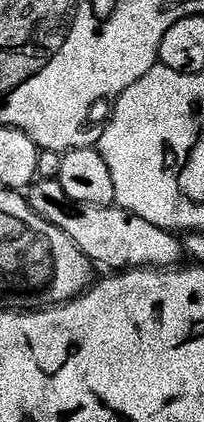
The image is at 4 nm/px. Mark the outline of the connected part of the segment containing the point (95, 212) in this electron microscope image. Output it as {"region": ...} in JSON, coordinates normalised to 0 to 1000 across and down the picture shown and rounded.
{"region":[[[186,424],[132,450],[142,488],[230,528],[289,538],[426,604],[461,630],[520,628],[534,642],[627,642],[642,637],[838,637],[897,618],[897,571],[833,545],[760,538],[721,519],[627,505],[588,491],[466,491],[387,486],[309,453],[275,424]]]}

